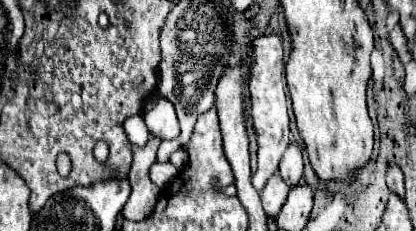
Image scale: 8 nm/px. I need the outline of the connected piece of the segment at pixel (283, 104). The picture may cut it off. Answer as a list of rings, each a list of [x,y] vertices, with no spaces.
[[[265,34],[257,36],[251,42],[253,46],[253,66],[251,66],[251,80],[249,80],[249,92],[251,92],[251,114],[253,114],[253,126],[259,142],[259,168],[253,176],[253,186],[257,192],[263,190],[265,182],[273,176],[273,172],[279,168],[279,160],[291,142],[289,138],[289,114],[287,114],[287,94],[285,94],[285,64],[283,64],[283,46],[279,36]]]

